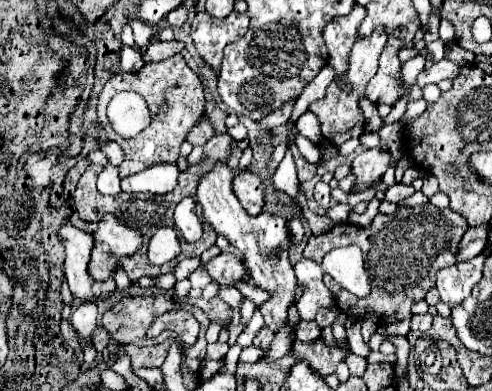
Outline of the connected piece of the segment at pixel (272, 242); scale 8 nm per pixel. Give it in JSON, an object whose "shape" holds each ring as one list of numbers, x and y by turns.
{"shape":[[216,162,210,172,200,176,196,200,202,204,204,220,218,234,226,236,230,244,234,244,244,254,244,264,254,286,270,294,270,298,264,304,260,304,258,310,262,312,266,326,276,334,284,326,288,326,286,314,296,294,296,276,294,276,292,264,288,262,288,250,290,250,288,226,284,218,274,214,264,212,258,216,248,216,232,192,232,178,234,178,234,172,230,170,230,166,224,162]]}

